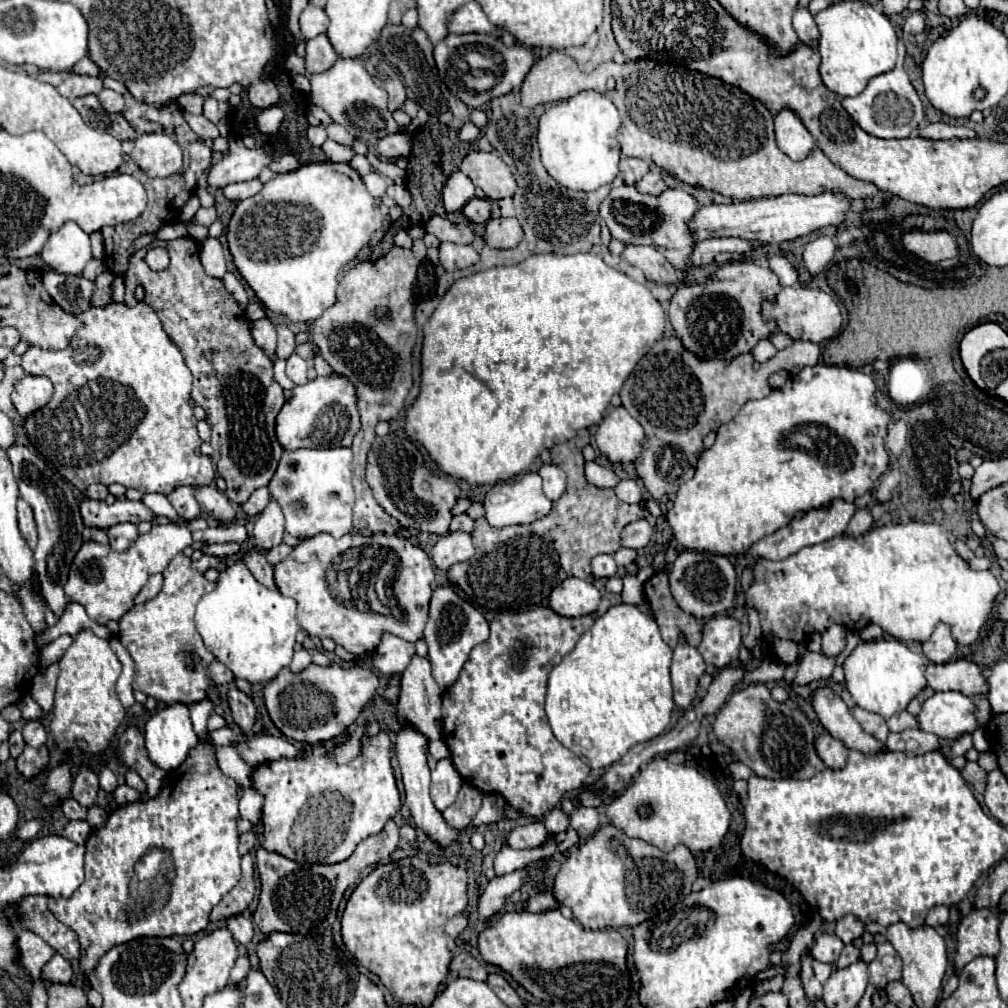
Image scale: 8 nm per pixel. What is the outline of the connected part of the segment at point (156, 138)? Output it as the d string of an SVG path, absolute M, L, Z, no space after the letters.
M144 133L136 139L130 157L142 157L142 151L150 151L140 159L138 167L150 167L150 177L168 177L182 169L182 149L174 139L162 133Z

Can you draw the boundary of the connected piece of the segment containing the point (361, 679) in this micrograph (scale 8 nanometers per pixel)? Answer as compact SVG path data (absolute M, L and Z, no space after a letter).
M312 663L300 673L292 673L284 667L264 685L264 703L274 725L288 739L314 745L344 735L346 729L358 719L364 705L374 697L376 689L378 677L364 665L332 663L324 669Z

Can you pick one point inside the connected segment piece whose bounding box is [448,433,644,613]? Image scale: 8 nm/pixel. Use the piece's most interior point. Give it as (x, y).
(515, 568)

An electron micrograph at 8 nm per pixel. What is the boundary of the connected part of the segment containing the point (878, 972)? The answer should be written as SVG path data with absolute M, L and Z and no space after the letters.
M888 941L878 945L878 955L868 965L868 973L870 973L870 983L876 989L884 989L888 983L902 979L902 959Z

